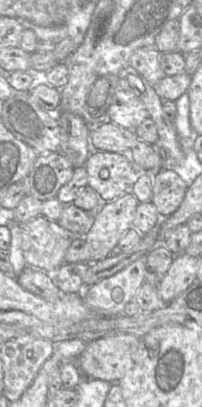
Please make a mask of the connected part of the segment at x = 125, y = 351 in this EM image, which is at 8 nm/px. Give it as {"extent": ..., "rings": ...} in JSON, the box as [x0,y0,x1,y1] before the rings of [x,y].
{"extent":[77,334,140,382],"rings":[[[113,334],[87,343],[77,359],[83,378],[119,382],[132,368],[140,338]]]}

